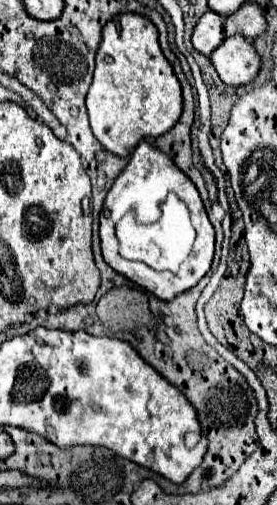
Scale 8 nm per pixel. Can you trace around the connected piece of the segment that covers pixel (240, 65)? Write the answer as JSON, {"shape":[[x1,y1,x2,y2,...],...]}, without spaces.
{"shape":[[241,34,225,38,209,58,227,86,245,86,261,70,261,58,253,42]]}

